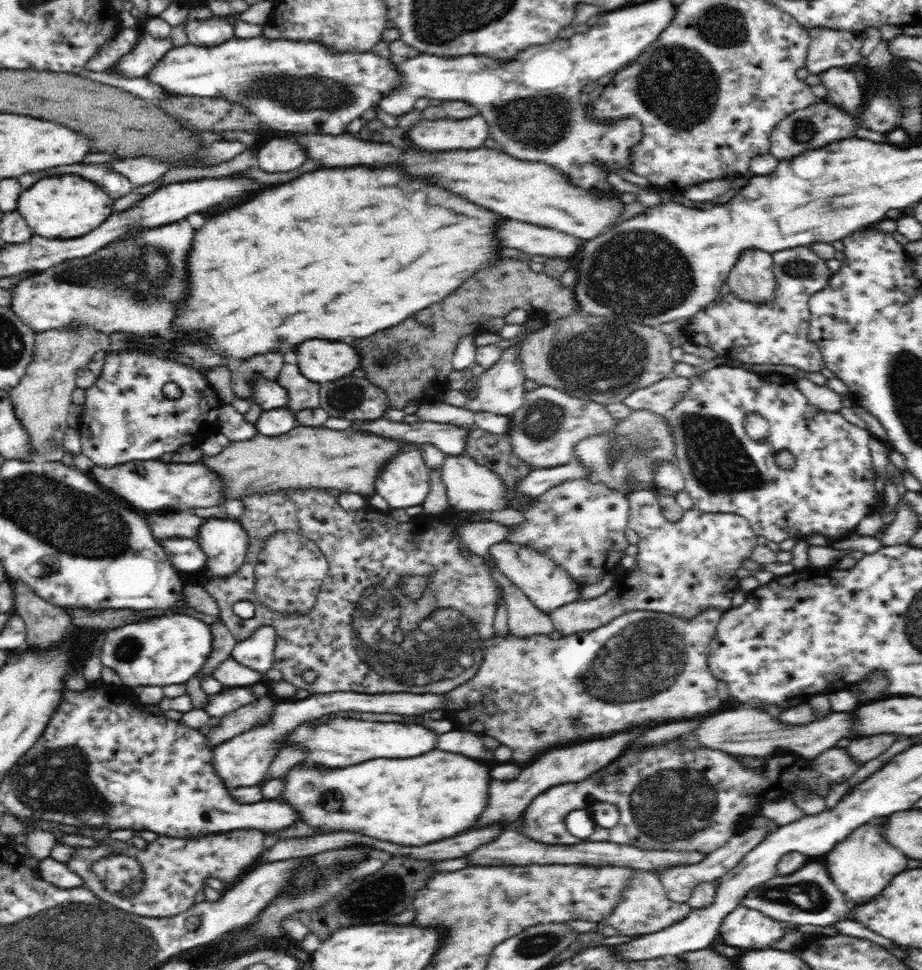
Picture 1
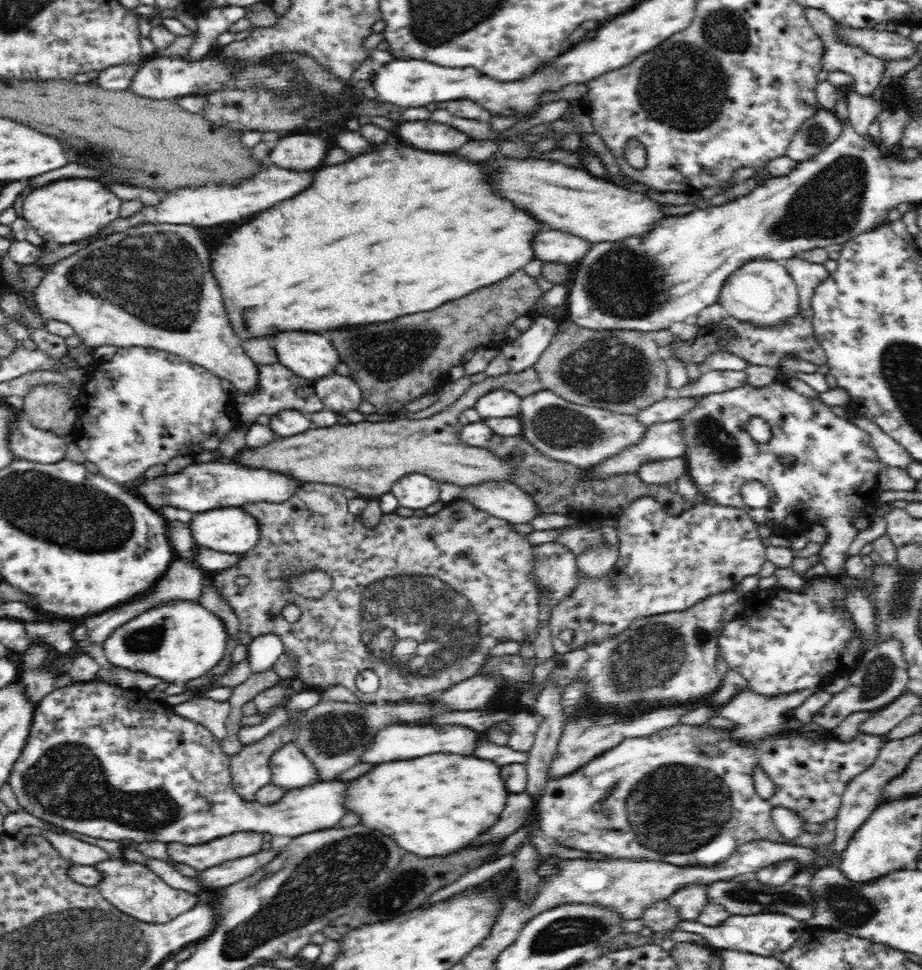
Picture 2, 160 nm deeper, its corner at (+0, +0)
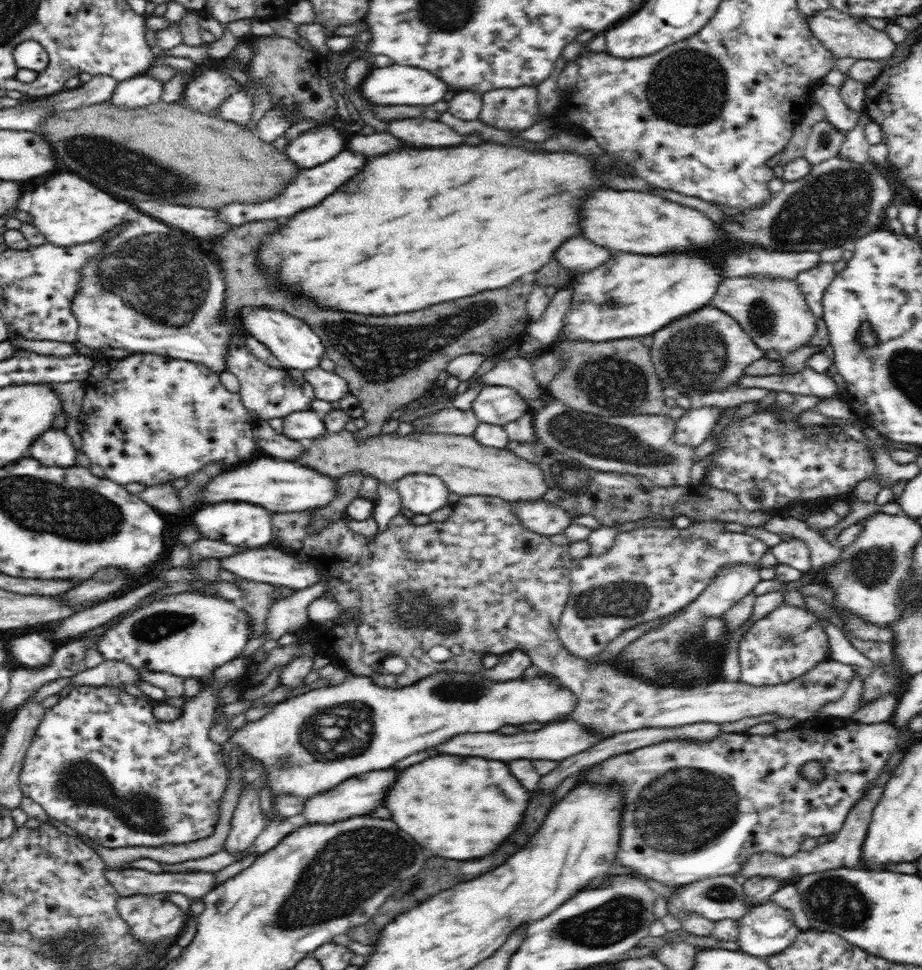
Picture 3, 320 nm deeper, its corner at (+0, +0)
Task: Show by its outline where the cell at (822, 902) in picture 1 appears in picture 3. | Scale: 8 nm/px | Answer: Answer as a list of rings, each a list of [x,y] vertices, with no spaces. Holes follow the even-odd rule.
[[[728,875],[713,876],[713,878],[706,878],[674,888],[667,903],[667,914],[672,915],[680,922],[690,913],[699,914],[715,923],[726,918],[734,918],[737,921],[749,911],[749,906],[745,903],[743,886],[740,886],[734,877]]]

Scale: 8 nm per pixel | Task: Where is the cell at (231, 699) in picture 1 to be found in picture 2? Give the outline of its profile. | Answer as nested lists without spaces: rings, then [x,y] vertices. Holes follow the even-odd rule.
[[[193,696],[185,702],[169,706],[168,710],[172,711],[172,714],[203,724],[221,742],[229,735],[225,725],[230,713],[228,701],[216,702],[205,696]]]

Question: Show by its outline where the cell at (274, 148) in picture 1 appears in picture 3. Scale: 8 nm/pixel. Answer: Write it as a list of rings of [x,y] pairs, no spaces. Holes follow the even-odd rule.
[[[326,124],[318,125],[315,130],[294,137],[286,148],[286,154],[296,160],[300,168],[314,168],[318,164],[332,160],[346,148],[346,138],[342,130],[334,130]]]

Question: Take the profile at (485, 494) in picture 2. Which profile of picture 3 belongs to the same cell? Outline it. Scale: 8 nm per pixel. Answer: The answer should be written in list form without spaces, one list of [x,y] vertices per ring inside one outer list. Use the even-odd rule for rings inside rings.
[[[544,500],[515,502],[513,511],[528,531],[544,537],[564,534],[574,519],[561,506]]]

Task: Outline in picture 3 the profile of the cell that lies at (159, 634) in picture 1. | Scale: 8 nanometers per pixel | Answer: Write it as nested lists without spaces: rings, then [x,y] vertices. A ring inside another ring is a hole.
[[[192,590],[152,600],[104,627],[106,630],[87,633],[104,659],[184,679],[208,677],[223,664],[240,657],[253,637],[252,620],[244,608],[228,599]]]

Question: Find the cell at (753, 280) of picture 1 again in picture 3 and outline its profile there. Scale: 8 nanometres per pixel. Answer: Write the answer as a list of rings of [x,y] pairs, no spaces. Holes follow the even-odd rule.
[[[758,277],[724,279],[718,284],[709,304],[735,318],[764,354],[776,350],[780,358],[784,358],[800,347],[810,345],[817,331],[816,317],[800,292],[797,281]]]

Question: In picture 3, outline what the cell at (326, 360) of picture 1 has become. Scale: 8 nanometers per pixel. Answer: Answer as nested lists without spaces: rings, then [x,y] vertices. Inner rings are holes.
[[[252,306],[241,311],[239,319],[245,334],[266,345],[286,369],[302,371],[316,368],[320,364],[320,358],[326,355],[320,338],[302,320],[286,316],[284,312],[268,310],[268,306]]]

